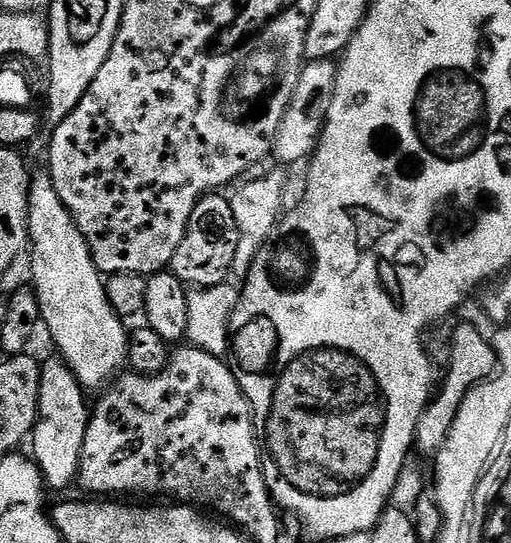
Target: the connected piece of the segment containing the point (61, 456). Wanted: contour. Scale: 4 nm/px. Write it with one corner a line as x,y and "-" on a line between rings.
52,356
39,367
41,384
39,385
39,403
37,420
29,439
33,461
43,473
44,483
55,490
67,490
76,485
81,464
81,448
85,448
85,432
92,411
83,403
85,391
83,385
73,376
62,358

